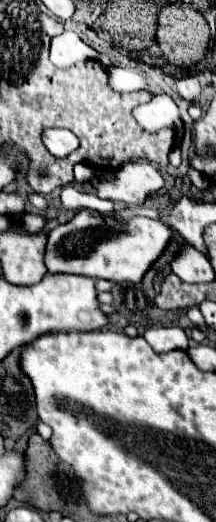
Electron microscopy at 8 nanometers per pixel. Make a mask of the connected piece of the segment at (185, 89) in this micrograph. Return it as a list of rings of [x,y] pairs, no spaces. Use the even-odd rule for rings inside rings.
[[[186,77],[186,79],[180,79],[176,83],[178,87],[178,93],[186,99],[186,101],[196,101],[198,95],[200,95],[200,83],[196,77]]]

